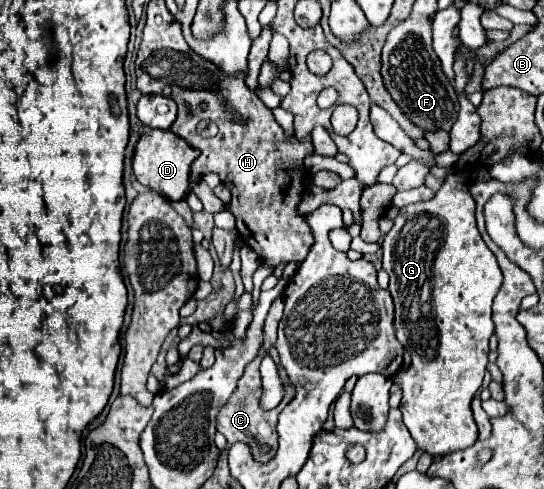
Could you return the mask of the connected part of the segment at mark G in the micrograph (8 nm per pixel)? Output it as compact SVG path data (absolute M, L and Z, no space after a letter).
M447 174L443 186L435 192L435 196L431 200L425 202L417 202L411 206L405 206L399 210L395 224L391 228L391 232L383 238L383 270L389 274L391 282L389 282L389 292L393 296L395 302L395 328L397 328L397 340L411 352L411 366L407 370L399 370L392 381L399 384L403 388L403 402L401 402L401 412L403 412L403 422L411 434L411 438L415 440L417 448L421 448L423 452L431 454L431 456L443 456L443 454L451 454L457 450L465 450L469 446L473 446L477 442L477 424L471 412L471 400L477 394L483 376L485 376L485 368L487 368L487 354L489 354L489 338L493 334L493 320L491 320L491 302L501 286L501 272L499 272L499 264L495 260L495 254L487 248L487 244L483 242L479 230L477 230L477 222L475 222L475 200L471 200L471 194L467 194L467 178L461 174Z

